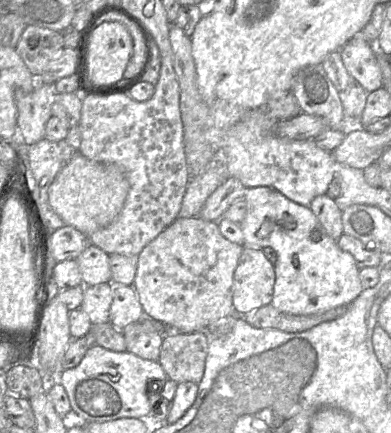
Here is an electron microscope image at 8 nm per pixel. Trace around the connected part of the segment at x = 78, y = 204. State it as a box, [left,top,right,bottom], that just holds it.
[48,151,129,236]

